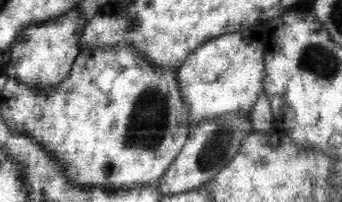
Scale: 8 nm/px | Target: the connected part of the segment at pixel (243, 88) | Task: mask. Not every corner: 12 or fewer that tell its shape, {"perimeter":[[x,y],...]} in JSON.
{"perimeter":[[211,37],[179,70],[190,127],[247,114],[264,91],[264,39]]}

